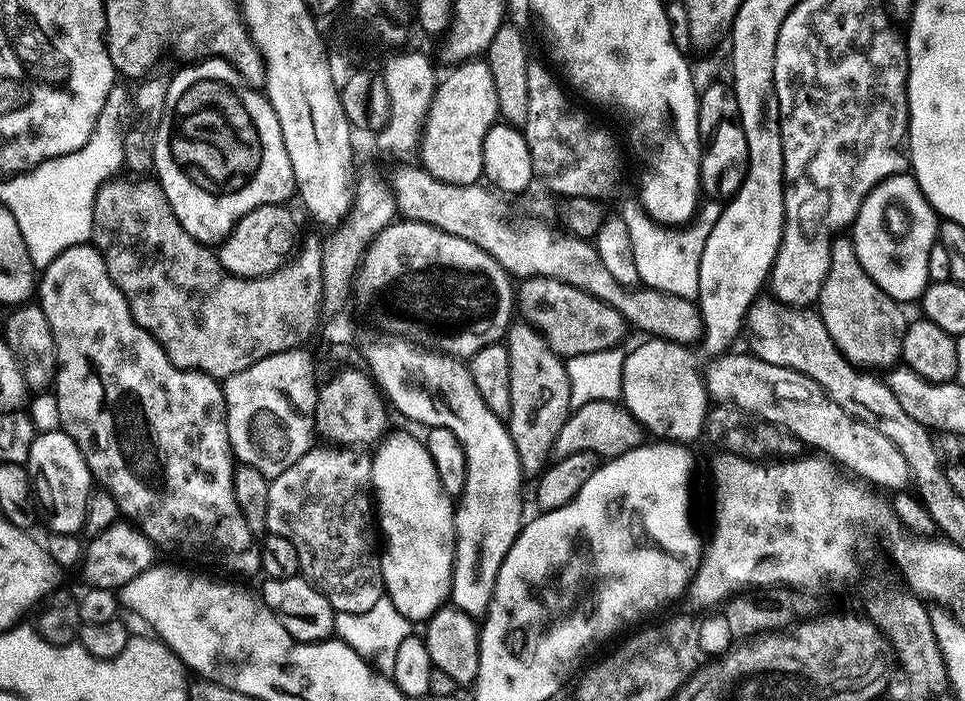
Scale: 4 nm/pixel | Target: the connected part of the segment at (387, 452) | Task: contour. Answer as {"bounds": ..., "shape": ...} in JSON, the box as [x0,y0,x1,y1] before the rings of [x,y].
{"bounds":[371,431,456,622],"shape":[[[389,431],[379,444],[375,445],[372,466],[371,491],[374,493],[374,508],[378,513],[378,528],[382,533],[380,569],[384,579],[386,599],[394,602],[398,610],[408,620],[426,622],[441,608],[440,600],[440,547],[444,540],[456,539],[456,525],[450,522],[453,497],[442,486],[438,470],[434,470],[434,458],[430,458],[427,443],[408,432]]]}

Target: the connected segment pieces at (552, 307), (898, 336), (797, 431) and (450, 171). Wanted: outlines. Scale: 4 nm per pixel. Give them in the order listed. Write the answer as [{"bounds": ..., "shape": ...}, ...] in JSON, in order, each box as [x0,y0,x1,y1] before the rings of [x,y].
[{"bounds":[518,276,626,358],"shape":[[[529,276],[518,284],[518,312],[525,321],[544,335],[544,341],[561,358],[592,354],[617,347],[624,336],[626,322],[618,310],[598,298],[545,276]]]},{"bounds":[818,235,910,370],"shape":[[[837,235],[832,241],[830,270],[820,291],[818,311],[826,330],[830,332],[837,348],[849,363],[865,370],[880,370],[876,368],[883,369],[885,366],[896,366],[901,363],[904,354],[902,342],[910,323],[909,317],[904,317],[905,309],[901,304],[894,298],[890,298],[890,294],[886,294],[870,278],[870,274],[862,270],[862,262],[858,262],[858,254],[847,235]]]},{"bounds":[704,350,911,490],"shape":[[[728,350],[707,361],[709,364],[704,372],[706,389],[715,401],[731,402],[743,413],[750,412],[765,423],[783,428],[805,447],[814,447],[811,449],[828,456],[867,483],[876,482],[877,487],[890,490],[911,487],[910,466],[886,434],[843,410],[808,375],[786,366],[770,365],[748,350],[734,351]]]},{"bounds":[418,59,498,184],"shape":[[[487,59],[465,60],[451,69],[448,77],[441,79],[430,102],[430,110],[424,119],[424,129],[420,132],[418,145],[419,167],[426,169],[434,178],[451,184],[475,184],[484,175],[482,170],[482,142],[486,140],[486,130],[498,123],[498,90],[494,90],[494,74],[490,74]]]}]

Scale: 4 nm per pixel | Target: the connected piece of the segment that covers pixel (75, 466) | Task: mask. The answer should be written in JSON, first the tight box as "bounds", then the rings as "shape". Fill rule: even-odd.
{"bounds":[27,430,94,534],"shape":[[[63,430],[56,432],[37,431],[30,446],[27,469],[32,479],[32,494],[36,497],[39,515],[48,523],[49,533],[76,534],[84,527],[86,502],[94,491],[92,472],[82,458],[82,450]]]}

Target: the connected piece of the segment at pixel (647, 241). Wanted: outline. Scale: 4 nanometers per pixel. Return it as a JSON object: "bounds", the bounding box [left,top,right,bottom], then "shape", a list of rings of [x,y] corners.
{"bounds":[623,203,721,300],"shape":[[[705,203],[695,219],[681,228],[661,226],[643,210],[625,211],[623,218],[630,230],[630,242],[634,246],[634,263],[638,265],[640,284],[646,288],[662,290],[666,294],[696,300],[699,294],[699,263],[703,247],[710,237],[711,228],[718,222],[721,209],[719,203]]]}

